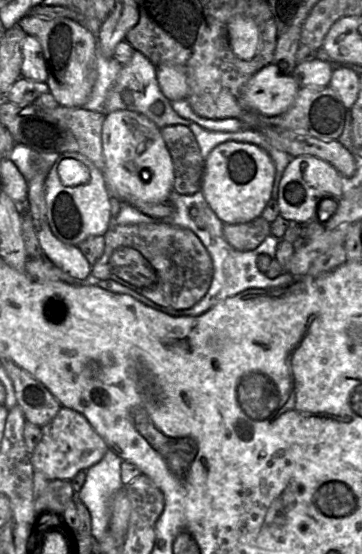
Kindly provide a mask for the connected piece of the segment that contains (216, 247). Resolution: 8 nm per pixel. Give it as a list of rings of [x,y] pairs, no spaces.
[[[175,198],[175,203],[173,204],[175,207],[174,213],[166,220],[161,220],[161,222],[191,230],[200,239],[211,256],[214,267],[212,282],[207,294],[195,306],[189,309],[167,308],[156,304],[136,291],[130,289],[129,287],[123,286],[116,281],[93,279],[93,282],[107,291],[131,296],[143,304],[167,315],[173,317],[182,317],[201,315],[221,301],[224,301],[225,299],[237,295],[250,288],[278,287],[291,284],[294,281],[296,277],[292,276],[289,272],[283,272],[277,278],[270,279],[265,273],[259,271],[257,267],[257,258],[260,254],[267,254],[272,259],[276,259],[276,250],[280,241],[278,238],[270,235],[266,237],[265,240],[256,249],[251,251],[238,251],[234,249],[224,238],[224,223],[218,218],[208,202],[202,201],[201,204],[201,207],[191,206],[190,210],[187,210],[186,204],[183,202],[176,202]]]

